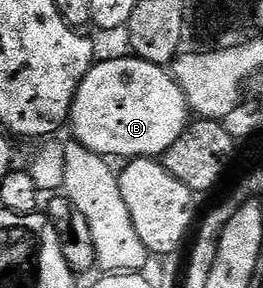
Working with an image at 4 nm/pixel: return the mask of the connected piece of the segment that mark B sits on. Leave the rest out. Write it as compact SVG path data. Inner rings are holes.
M125 55L119 60L99 59L78 84L68 121L74 127L73 139L107 158L161 158L190 124L190 104L163 65Z

